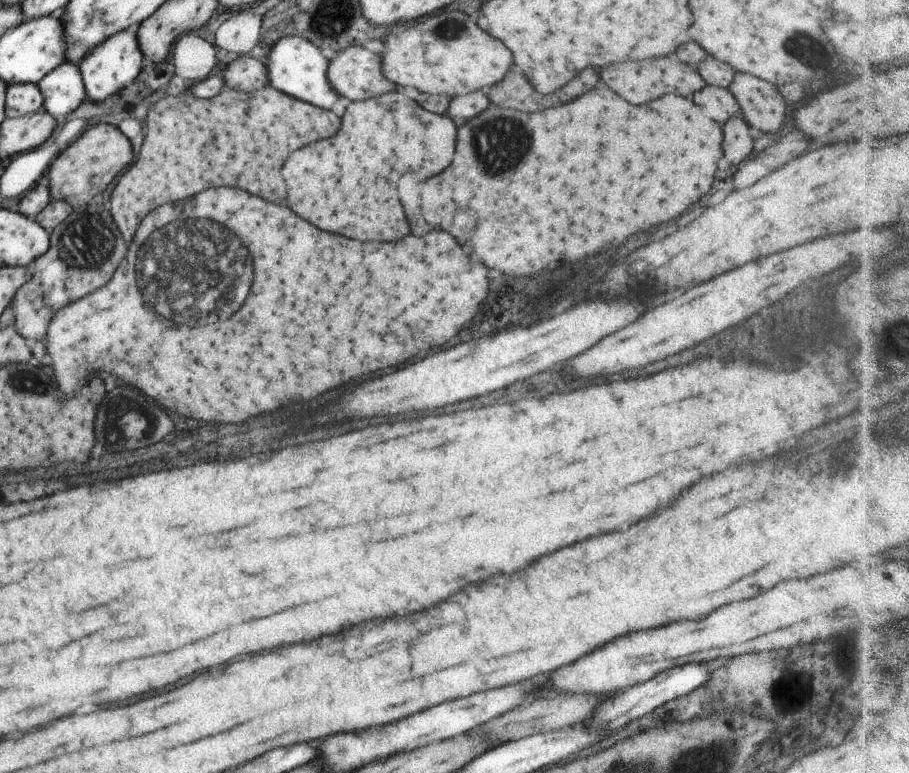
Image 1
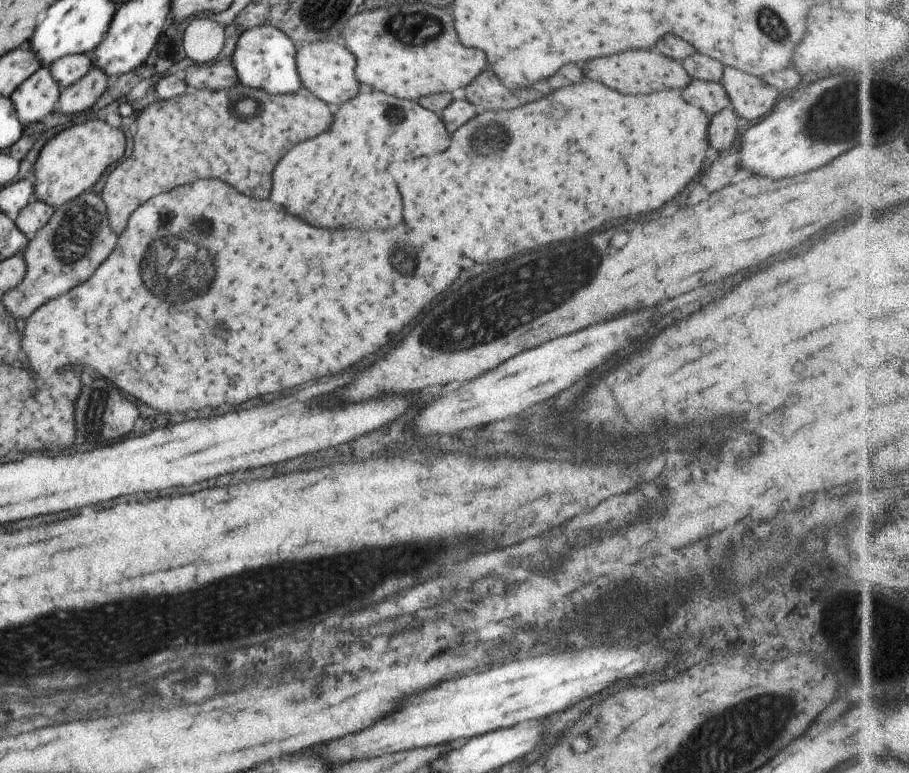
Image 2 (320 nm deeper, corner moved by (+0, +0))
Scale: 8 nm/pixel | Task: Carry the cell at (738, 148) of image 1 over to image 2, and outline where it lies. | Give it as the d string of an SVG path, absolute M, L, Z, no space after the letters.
M732 106L723 108L710 117L708 126L708 142L716 150L728 150L736 142L738 136L738 115Z

